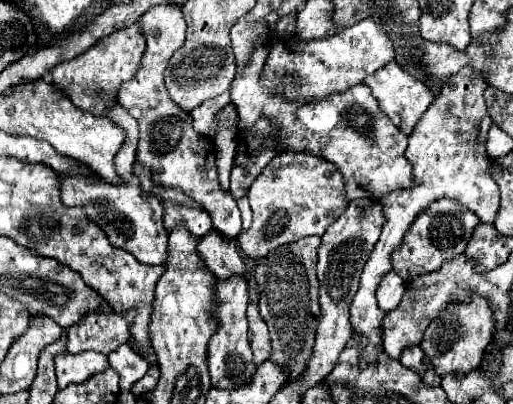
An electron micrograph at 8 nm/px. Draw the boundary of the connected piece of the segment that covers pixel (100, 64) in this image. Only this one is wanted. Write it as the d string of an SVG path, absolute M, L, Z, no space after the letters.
M136 21L130 27L118 29L102 37L96 45L92 45L86 53L78 55L76 59L56 65L50 71L50 75L52 75L52 81L70 95L70 101L76 107L96 117L104 117L108 115L108 109L118 105L116 97L118 97L120 85L126 81L132 81L134 75L138 73L144 49L146 49L146 39L140 29L140 21Z

